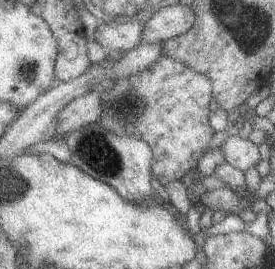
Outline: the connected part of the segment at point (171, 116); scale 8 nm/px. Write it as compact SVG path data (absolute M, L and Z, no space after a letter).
M162 55L154 62L150 67L145 70L139 71L137 74L129 75L128 77L123 77L117 79L115 84L107 90L101 93L101 114L100 123L108 127L108 131L115 133L119 136L132 136L144 140L150 147L153 153L153 163L151 173L154 174L160 181L162 186L165 186L168 182L181 180L185 173L189 170L194 170L197 167L197 161L209 150L209 145L214 141L214 133L216 132L209 124L208 117L211 110L209 109L210 99L212 99L212 86L211 81L208 79L207 75L202 75L197 71L194 71L191 67L188 67L185 63L181 61L176 61L171 57Z

